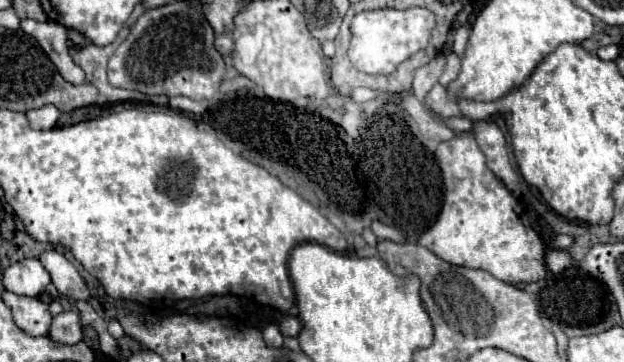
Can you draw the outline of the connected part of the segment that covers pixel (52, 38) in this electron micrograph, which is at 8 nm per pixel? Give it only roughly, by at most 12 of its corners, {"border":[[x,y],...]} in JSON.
{"border":[[20,20],[70,84],[84,72],[66,46],[66,28],[54,22]]}

